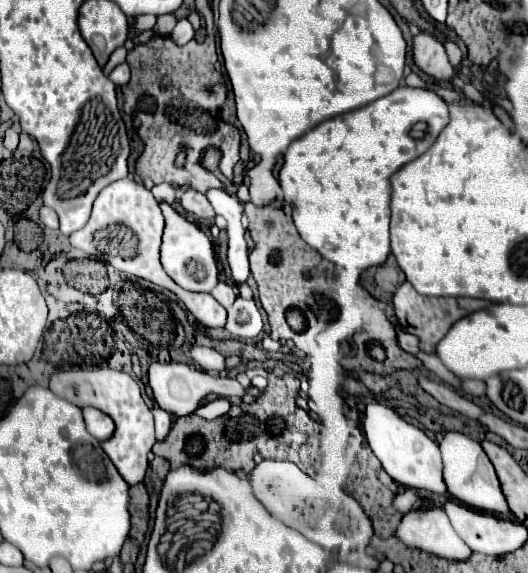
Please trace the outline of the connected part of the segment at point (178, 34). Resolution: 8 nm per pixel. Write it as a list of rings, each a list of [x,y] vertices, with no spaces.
[[[187,18],[179,20],[174,27],[170,37],[179,46],[187,44],[194,38],[195,30]]]

